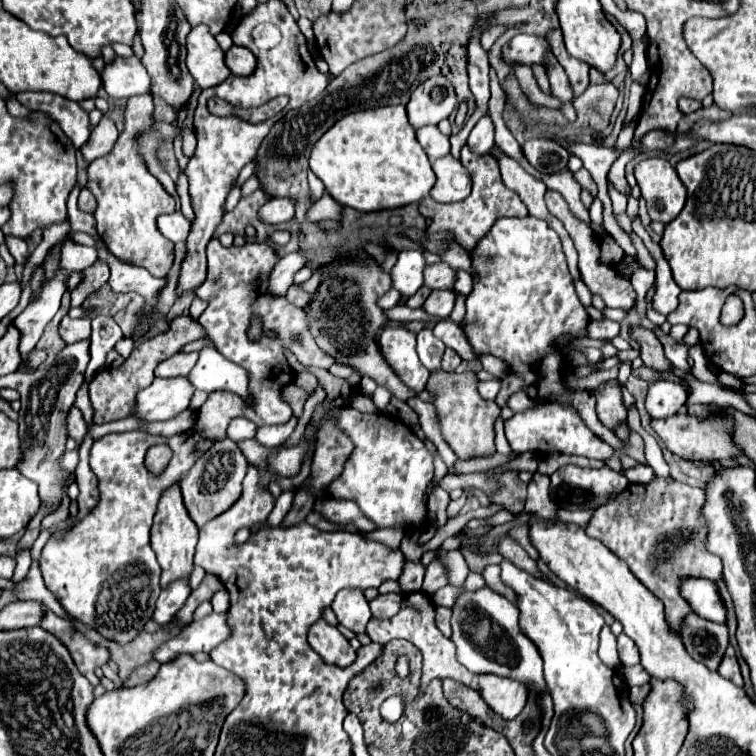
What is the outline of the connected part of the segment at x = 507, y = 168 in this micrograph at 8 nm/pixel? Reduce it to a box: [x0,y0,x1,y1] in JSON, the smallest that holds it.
[490,146,580,278]

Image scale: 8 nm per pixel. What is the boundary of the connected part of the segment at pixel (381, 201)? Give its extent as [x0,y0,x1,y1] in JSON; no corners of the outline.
[310,106,436,212]

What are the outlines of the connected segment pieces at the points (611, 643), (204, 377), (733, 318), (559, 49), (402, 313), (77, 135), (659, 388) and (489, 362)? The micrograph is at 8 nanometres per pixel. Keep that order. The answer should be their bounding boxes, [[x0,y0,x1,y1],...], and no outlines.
[[598,625,620,669],[188,346,254,404],[724,296,742,324],[546,32,590,96],[384,305,443,323],[18,92,90,148],[646,382,688,418],[480,356,510,378]]

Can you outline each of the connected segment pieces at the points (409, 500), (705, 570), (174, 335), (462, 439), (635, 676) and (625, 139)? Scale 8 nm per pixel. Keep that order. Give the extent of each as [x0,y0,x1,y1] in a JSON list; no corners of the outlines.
[[328,408,434,528],[586,476,722,636],[90,315,204,424],[428,372,498,460],[624,664,650,686],[615,120,637,150]]

